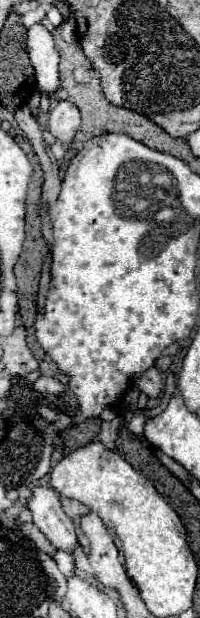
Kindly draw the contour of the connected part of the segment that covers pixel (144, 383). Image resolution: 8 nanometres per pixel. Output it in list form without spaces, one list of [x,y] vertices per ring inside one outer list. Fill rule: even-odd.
[[[154,366],[148,368],[144,374],[136,376],[136,378],[134,378],[134,384],[140,388],[140,392],[144,392],[144,394],[150,396],[150,398],[156,398],[156,396],[160,394],[162,386],[164,386],[162,376],[160,376],[160,372],[158,372]]]

